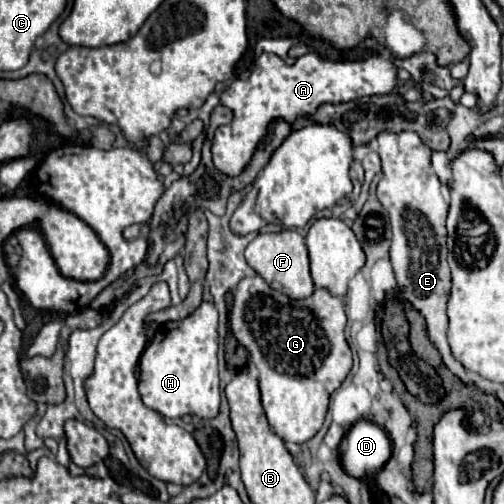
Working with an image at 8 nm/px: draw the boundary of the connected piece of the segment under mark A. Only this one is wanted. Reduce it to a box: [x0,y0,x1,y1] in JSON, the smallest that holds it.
[211,54,397,176]

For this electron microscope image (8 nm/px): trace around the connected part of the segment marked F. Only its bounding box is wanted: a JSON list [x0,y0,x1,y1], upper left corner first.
[245,230,315,300]

